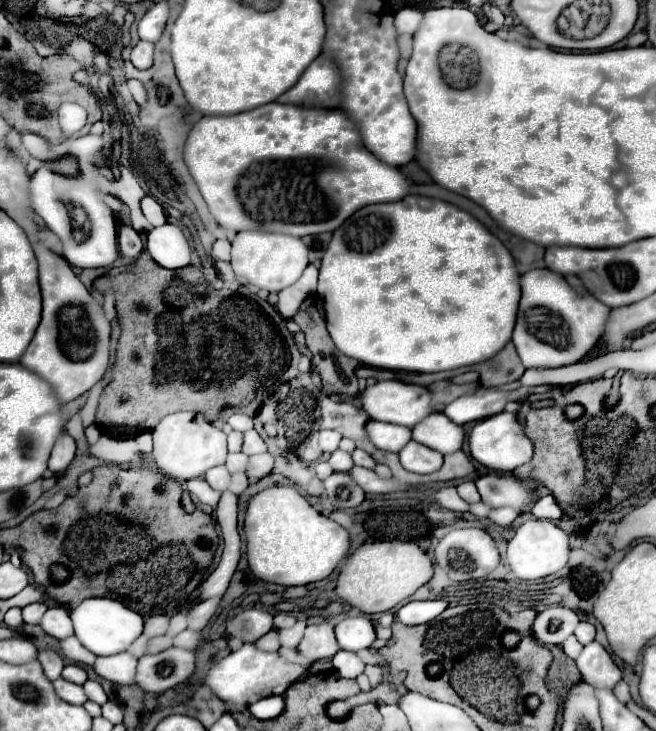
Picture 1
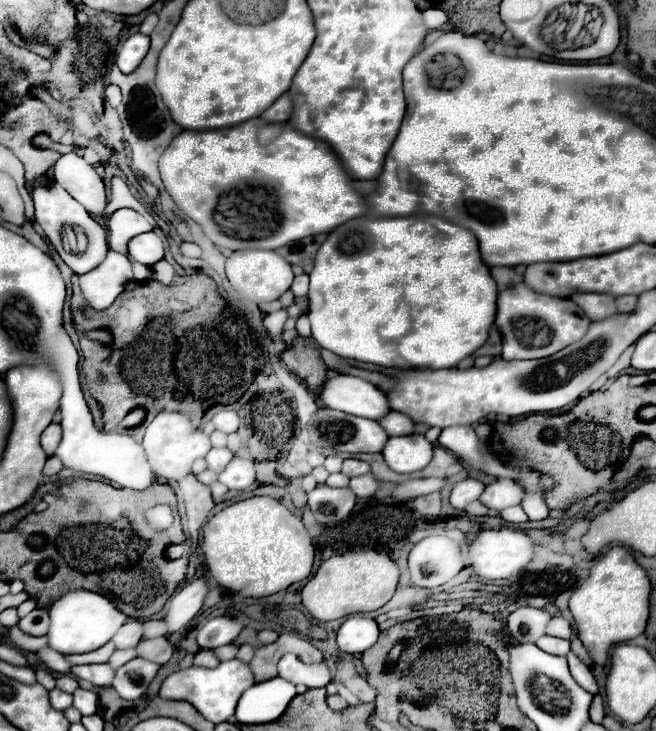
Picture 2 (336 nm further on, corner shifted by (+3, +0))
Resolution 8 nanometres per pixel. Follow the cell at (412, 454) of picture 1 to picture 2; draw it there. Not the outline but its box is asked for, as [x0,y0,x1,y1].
[382,435,432,473]

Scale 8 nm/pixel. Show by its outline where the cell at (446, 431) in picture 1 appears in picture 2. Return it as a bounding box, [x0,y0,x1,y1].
[378,411,414,437]

